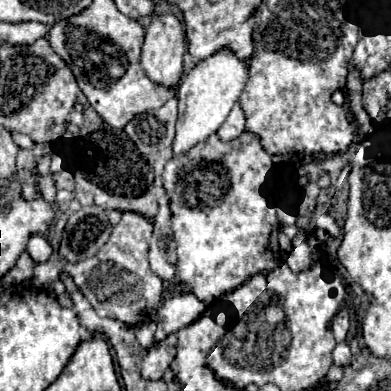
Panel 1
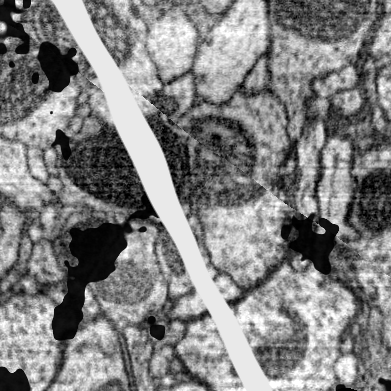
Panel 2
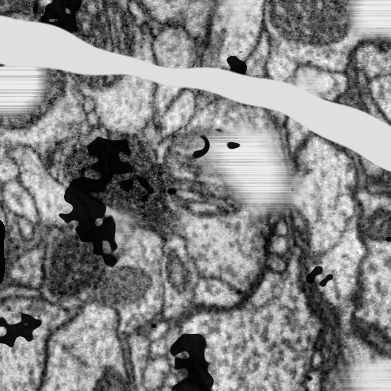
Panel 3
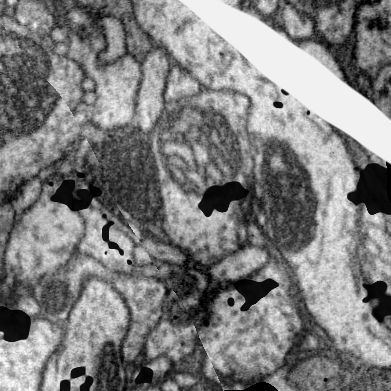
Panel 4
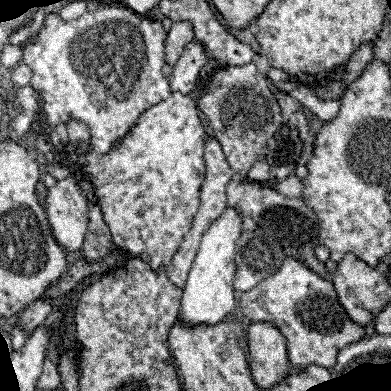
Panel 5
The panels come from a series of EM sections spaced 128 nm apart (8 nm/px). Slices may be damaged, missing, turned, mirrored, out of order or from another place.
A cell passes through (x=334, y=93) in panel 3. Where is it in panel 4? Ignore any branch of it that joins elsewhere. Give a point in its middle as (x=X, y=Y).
(x=295, y=23)

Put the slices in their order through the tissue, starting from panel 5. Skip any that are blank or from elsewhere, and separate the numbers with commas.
5, 1, 2, 3, 4

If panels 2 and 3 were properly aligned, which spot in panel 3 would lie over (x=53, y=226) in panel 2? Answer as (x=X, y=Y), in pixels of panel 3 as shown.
(x=55, y=229)

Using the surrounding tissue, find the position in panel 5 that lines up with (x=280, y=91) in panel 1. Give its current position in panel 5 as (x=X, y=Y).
(x=140, y=334)

